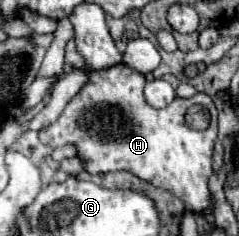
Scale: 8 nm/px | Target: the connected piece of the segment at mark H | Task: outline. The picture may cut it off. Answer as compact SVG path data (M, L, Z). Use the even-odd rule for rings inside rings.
M123 63L101 71L85 71L89 73L89 83L67 103L53 125L39 131L39 139L51 147L75 143L79 159L91 175L125 169L155 187L171 191L193 213L209 207L207 179L213 173L213 143L218 135L218 110L213 99L197 93L191 99L175 97L169 107L155 109L143 97L145 77L139 71ZM195 103L207 103L211 113L211 127L205 131L193 131L185 125L185 111Z

